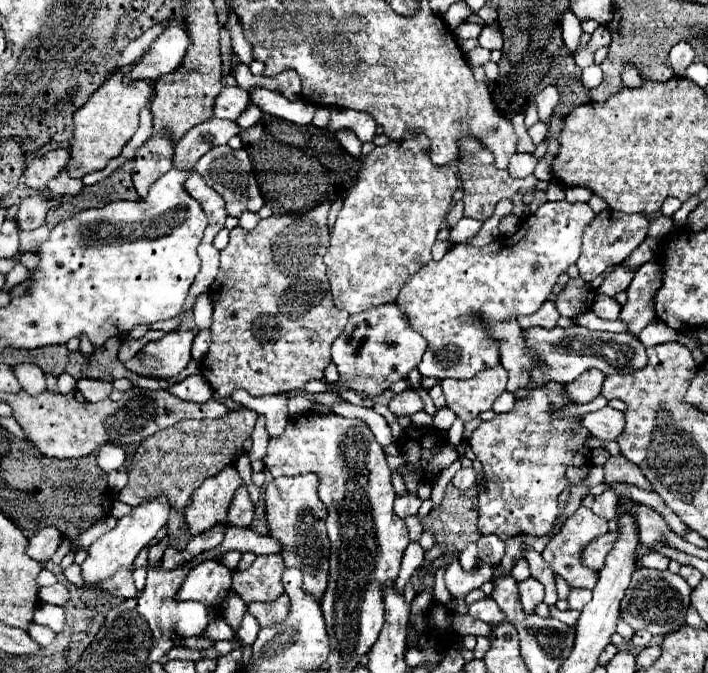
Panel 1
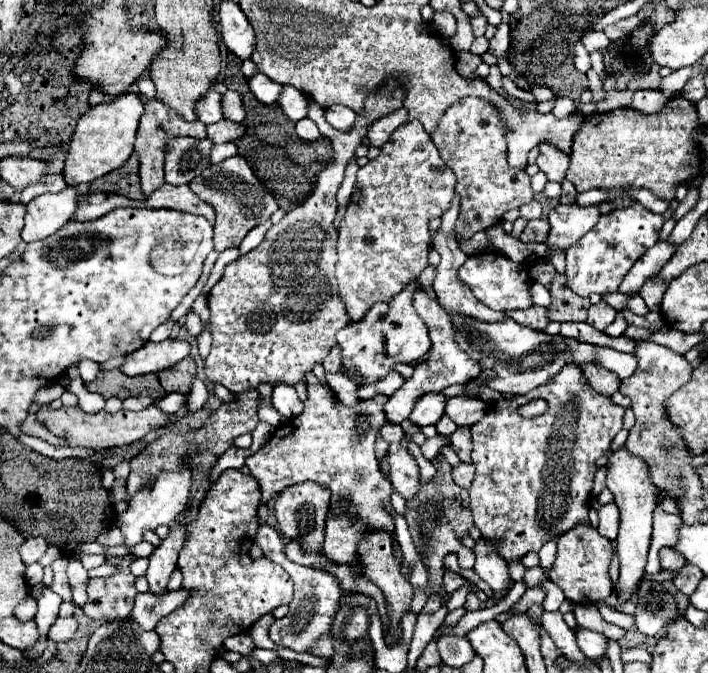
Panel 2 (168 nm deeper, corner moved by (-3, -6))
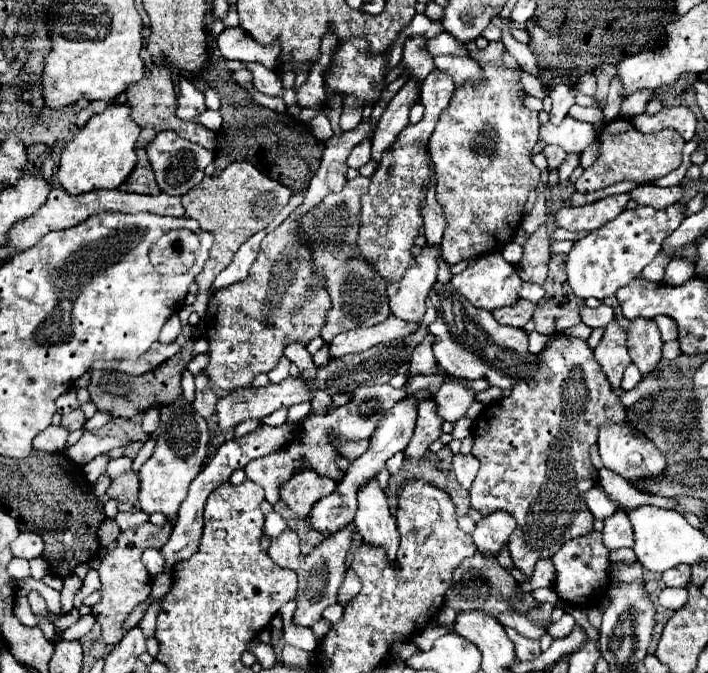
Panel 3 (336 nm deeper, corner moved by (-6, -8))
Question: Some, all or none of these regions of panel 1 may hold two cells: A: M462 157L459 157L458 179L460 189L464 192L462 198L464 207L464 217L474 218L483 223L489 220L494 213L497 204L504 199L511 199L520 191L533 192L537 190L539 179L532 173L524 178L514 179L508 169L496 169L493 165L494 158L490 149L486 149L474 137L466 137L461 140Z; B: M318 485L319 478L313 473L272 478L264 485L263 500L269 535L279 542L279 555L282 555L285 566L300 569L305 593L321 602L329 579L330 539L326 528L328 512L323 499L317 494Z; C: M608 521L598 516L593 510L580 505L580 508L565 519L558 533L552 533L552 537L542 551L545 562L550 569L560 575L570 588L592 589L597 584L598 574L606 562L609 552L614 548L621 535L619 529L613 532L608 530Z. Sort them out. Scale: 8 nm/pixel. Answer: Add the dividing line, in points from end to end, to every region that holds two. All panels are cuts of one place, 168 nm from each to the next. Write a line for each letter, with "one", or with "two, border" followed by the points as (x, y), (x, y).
A: one
B: one
C: two, border (608, 530), (592, 539), (580, 551), (580, 561), (598, 572)

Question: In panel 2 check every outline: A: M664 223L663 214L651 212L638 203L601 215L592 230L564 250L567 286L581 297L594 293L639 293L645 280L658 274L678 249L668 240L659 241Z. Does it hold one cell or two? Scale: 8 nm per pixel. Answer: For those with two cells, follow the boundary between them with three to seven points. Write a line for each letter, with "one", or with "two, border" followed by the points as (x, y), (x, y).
A: two, border (658, 241), (625, 274), (618, 285), (618, 291)

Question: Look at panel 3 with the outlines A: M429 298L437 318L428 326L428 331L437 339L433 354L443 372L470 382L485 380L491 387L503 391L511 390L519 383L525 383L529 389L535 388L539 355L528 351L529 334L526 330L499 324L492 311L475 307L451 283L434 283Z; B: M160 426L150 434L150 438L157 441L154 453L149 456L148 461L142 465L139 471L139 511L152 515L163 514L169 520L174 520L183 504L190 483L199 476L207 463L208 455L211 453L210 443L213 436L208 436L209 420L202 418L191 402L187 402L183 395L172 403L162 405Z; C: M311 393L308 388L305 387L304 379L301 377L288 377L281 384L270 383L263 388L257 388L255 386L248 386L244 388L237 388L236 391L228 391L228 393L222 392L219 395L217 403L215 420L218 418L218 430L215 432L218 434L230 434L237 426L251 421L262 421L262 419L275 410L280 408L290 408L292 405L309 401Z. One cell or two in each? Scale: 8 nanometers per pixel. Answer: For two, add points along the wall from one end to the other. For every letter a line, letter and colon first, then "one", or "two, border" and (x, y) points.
A: one
B: one
C: one

